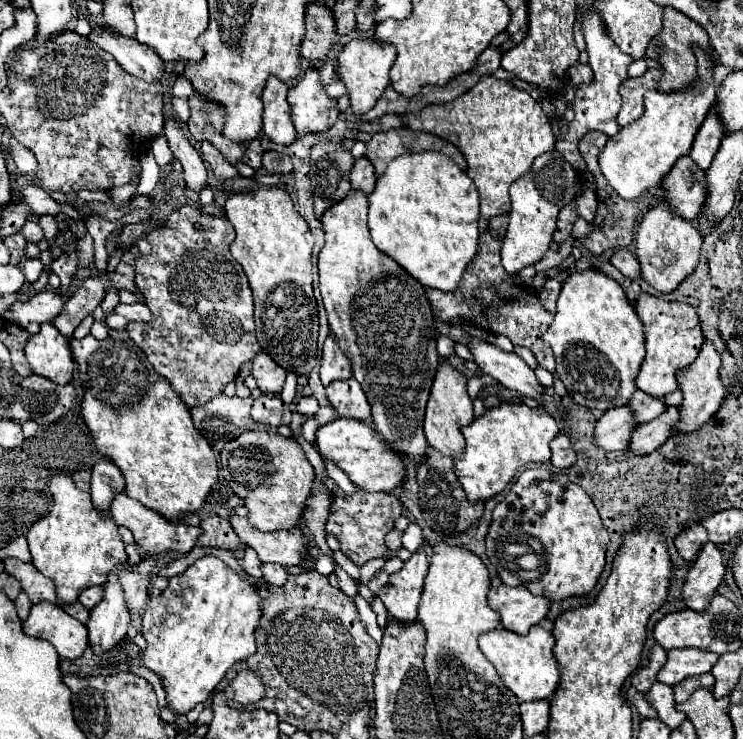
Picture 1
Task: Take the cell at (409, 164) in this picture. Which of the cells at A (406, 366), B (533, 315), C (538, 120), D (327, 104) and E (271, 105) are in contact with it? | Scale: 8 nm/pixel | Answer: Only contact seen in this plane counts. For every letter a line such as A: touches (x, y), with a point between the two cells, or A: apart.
A: touches (384, 252)
B: touches (462, 274)
C: touches (477, 192)
D: apart
E: apart

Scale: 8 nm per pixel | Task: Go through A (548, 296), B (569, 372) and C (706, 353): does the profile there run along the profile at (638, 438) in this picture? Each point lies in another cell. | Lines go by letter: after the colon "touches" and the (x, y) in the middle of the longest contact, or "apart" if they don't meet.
A: apart
B: apart
C: touches (678, 422)

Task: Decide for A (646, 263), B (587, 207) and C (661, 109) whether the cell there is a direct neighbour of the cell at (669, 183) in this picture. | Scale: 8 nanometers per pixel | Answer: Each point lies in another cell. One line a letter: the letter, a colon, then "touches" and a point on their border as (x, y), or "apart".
A: touches (677, 214)
B: apart
C: touches (671, 167)

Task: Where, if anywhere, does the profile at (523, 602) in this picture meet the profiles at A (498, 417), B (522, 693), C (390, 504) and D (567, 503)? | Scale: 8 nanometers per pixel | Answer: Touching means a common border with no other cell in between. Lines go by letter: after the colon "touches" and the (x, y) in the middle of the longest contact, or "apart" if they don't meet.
A: apart
B: touches (516, 632)
C: apart
D: touches (528, 590)

